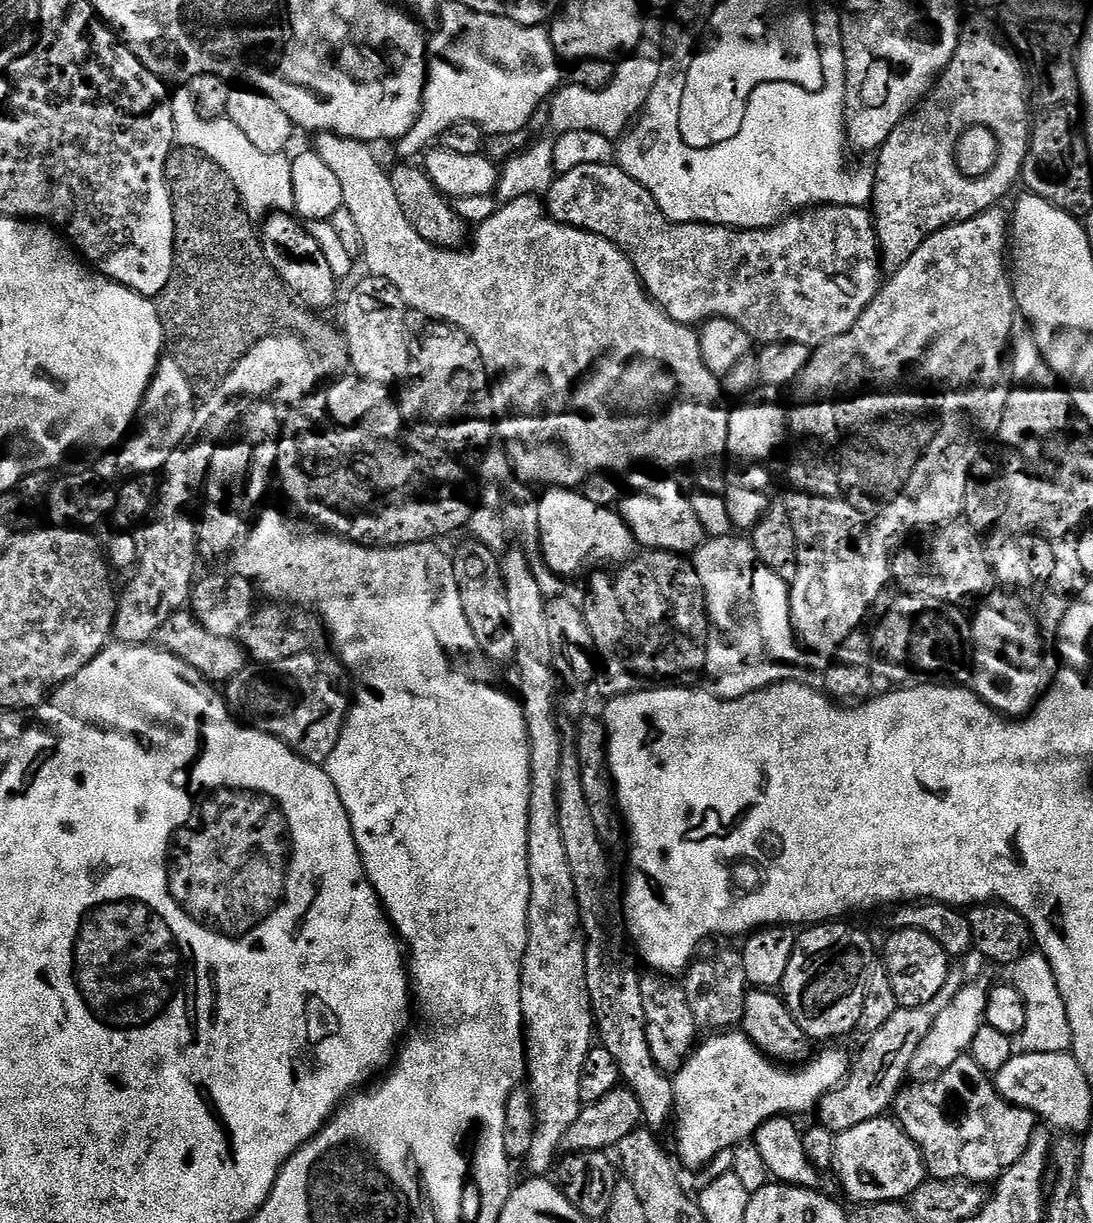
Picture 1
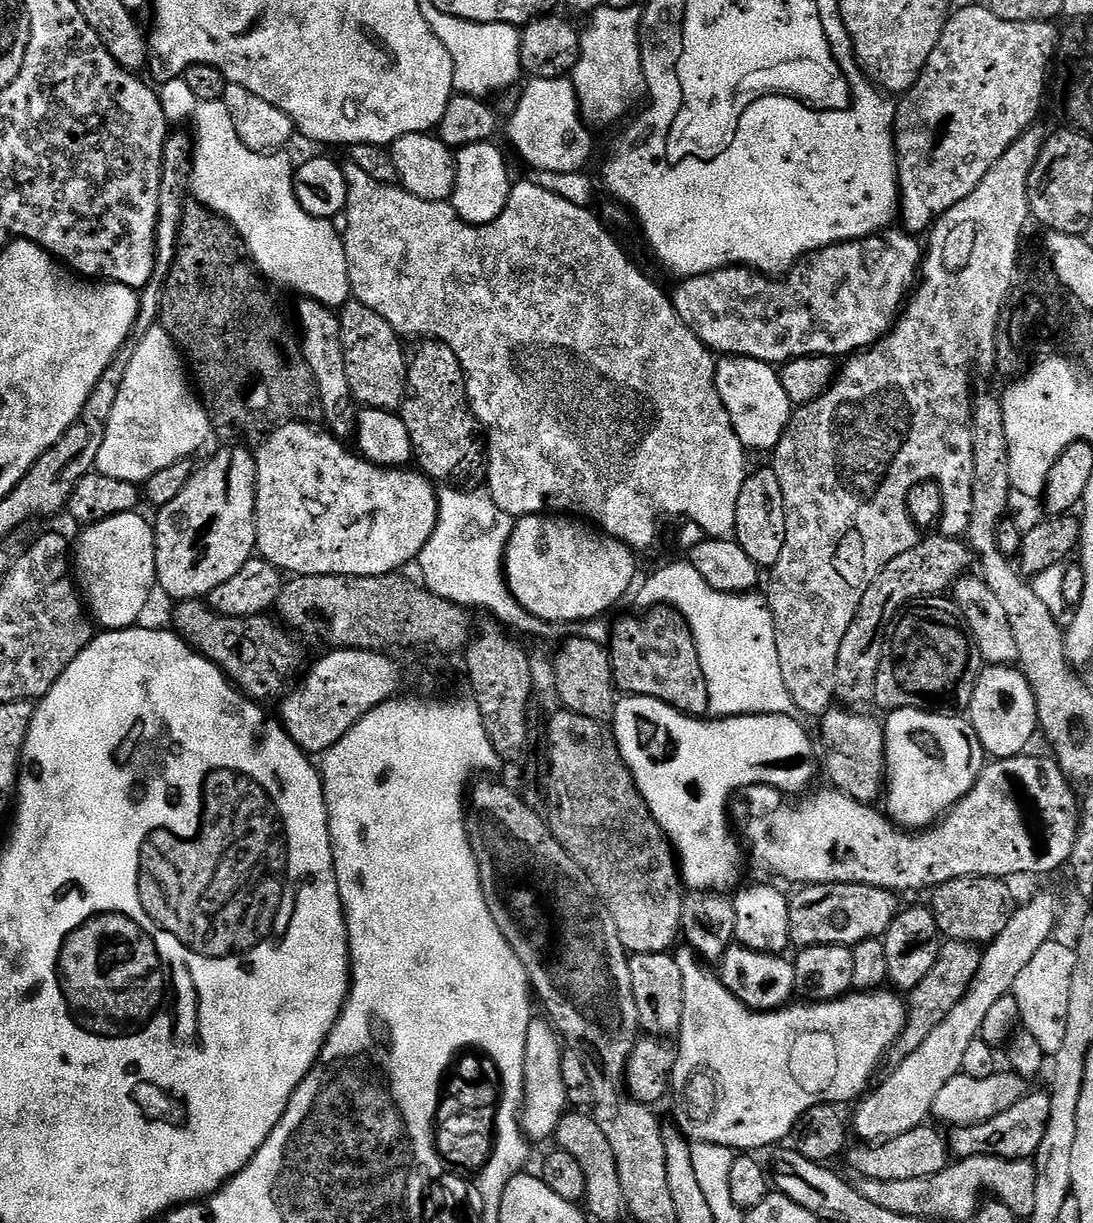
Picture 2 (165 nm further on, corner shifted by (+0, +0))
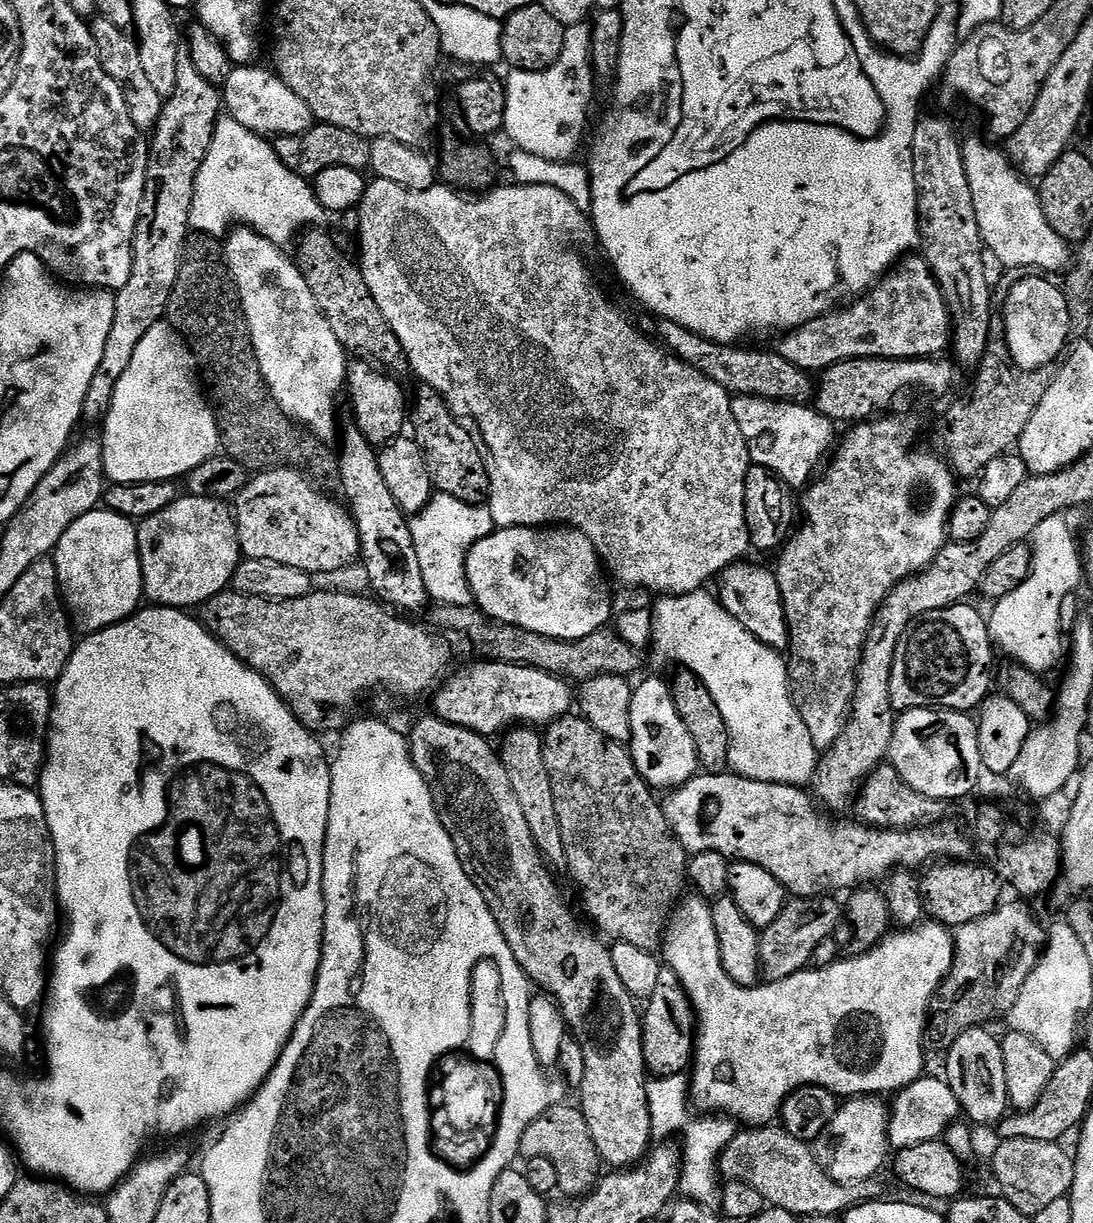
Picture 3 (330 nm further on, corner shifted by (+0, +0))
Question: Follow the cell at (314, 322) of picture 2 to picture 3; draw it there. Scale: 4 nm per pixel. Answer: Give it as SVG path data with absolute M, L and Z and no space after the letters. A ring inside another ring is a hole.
M350 428L350 430L346 431L342 436L342 442L340 444L340 452L336 454L337 464L338 464L338 475L341 480L341 495L345 496L343 499L345 500L345 503L347 504L347 507L349 509L349 513L352 517L352 520L356 524L356 532L359 534L359 542L360 542L360 560L363 564L364 562L364 568L366 570L366 576L368 578L368 582L373 590L371 592L380 602L387 607L390 607L391 609L394 609L398 612L403 612L402 610L406 611L403 613L406 614L412 614L408 612L416 612L418 611L425 602L429 601L429 595L426 591L424 580L423 580L423 574L420 570L420 564L418 562L418 556L416 556L416 550L413 546L413 538L411 537L411 530L409 521L407 518L407 515L405 514L404 510L400 507L400 505L397 503L395 498L390 494L390 490L386 486L385 480L382 478L381 470L380 470L380 462L379 462L379 455L377 454L377 451L375 450L375 447L369 443L369 441L366 439L366 437L363 436L363 434L360 432L357 428Z

